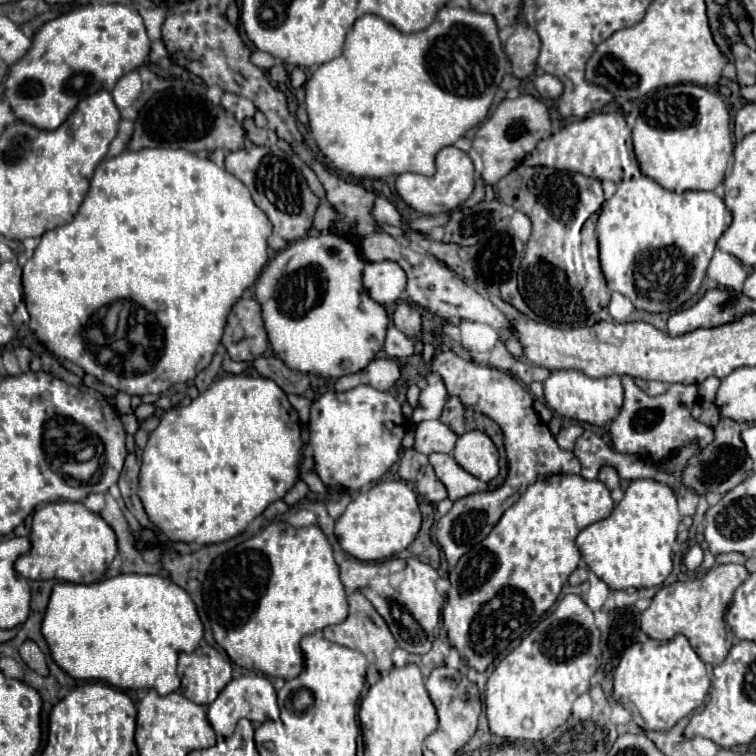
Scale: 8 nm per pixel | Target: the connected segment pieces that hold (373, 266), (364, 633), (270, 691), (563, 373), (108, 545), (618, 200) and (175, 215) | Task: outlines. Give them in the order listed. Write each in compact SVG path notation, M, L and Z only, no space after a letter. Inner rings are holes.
M390 260L366 262L364 288L368 290L370 298L374 298L378 304L392 304L402 296L406 288L404 270Z
M360 592L350 594L350 596L348 596L348 604L350 604L350 614L348 614L348 618L346 618L342 624L338 624L338 626L328 626L328 628L324 630L326 640L336 642L336 644L342 644L342 646L346 646L346 648L360 650L360 652L364 652L364 654L370 652L372 658L374 658L374 666L378 668L378 672L380 672L380 674L390 672L390 668L394 666L394 664L392 664L392 652L394 652L394 648L396 648L396 640L394 640L392 632L388 630L384 618L372 608L370 600L368 600L364 594L360 594Z
M246 674L246 676L232 680L220 692L220 696L208 706L208 720L210 720L212 728L216 730L216 734L220 734L220 736L232 736L236 722L240 718L248 718L250 722L264 722L264 720L278 720L280 718L280 710L276 704L276 690L266 676Z
M554 370L544 382L544 398L548 408L552 408L558 416L604 428L620 414L624 404L624 386L620 376L588 378L578 370Z
M48 502L34 512L32 550L20 556L14 564L16 572L30 580L66 580L92 584L104 576L114 556L118 554L114 530L82 502Z
M642 172L624 174L616 194L602 204L602 212L596 224L600 242L600 264L608 288L624 294L632 300L634 308L648 312L672 312L694 296L706 276L710 258L714 254L718 238L732 222L732 212L724 200L714 192L684 192L682 196L664 190L658 182Z
M144 148L138 152L126 150L116 158L102 160L90 180L90 192L84 198L78 216L66 226L48 230L34 256L26 262L22 272L22 286L24 286L24 302L30 314L30 330L38 341L57 358L66 358L78 364L86 374L96 376L100 382L128 392L128 394L160 394L166 392L176 382L194 380L198 372L202 372L224 334L224 324L228 320L228 312L232 304L240 300L244 290L248 290L260 276L262 268L268 262L268 236L272 234L272 224L268 216L254 204L248 188L234 178L225 167L219 167L209 158L210 154L198 156L186 150L172 150L172 148Z

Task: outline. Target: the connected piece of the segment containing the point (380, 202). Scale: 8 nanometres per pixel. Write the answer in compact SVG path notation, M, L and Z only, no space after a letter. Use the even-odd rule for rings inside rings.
M378 196L378 198L374 200L374 206L372 206L372 218L378 220L378 222L392 224L392 226L400 226L400 224L402 224L400 214L396 212L396 208L394 208L384 196Z

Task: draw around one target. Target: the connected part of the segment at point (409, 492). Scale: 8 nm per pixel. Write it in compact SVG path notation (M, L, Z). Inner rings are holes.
M384 480L354 496L348 504L346 512L336 520L336 538L340 546L358 560L384 560L402 550L406 550L418 530L420 530L422 514L418 506L416 492L402 480Z

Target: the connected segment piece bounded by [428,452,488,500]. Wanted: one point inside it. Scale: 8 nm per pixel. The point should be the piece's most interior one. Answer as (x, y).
(459, 483)

